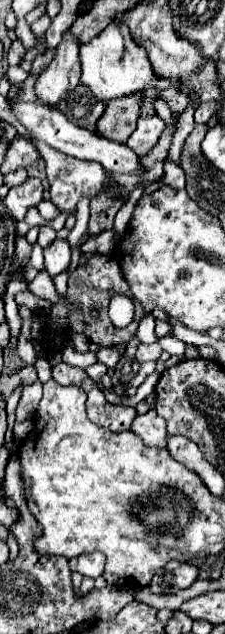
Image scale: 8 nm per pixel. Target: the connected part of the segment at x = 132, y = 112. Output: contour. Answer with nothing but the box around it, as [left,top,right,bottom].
[95,95,141,143]

